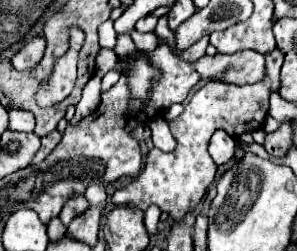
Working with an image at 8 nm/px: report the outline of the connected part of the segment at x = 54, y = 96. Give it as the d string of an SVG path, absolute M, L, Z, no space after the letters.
M72 27L70 47L66 55L58 59L58 65L50 73L50 81L48 83L44 81L44 85L40 85L40 89L36 91L36 101L40 107L60 103L70 95L76 81L76 61L78 61L78 51L82 43L84 43L84 33L78 27Z

